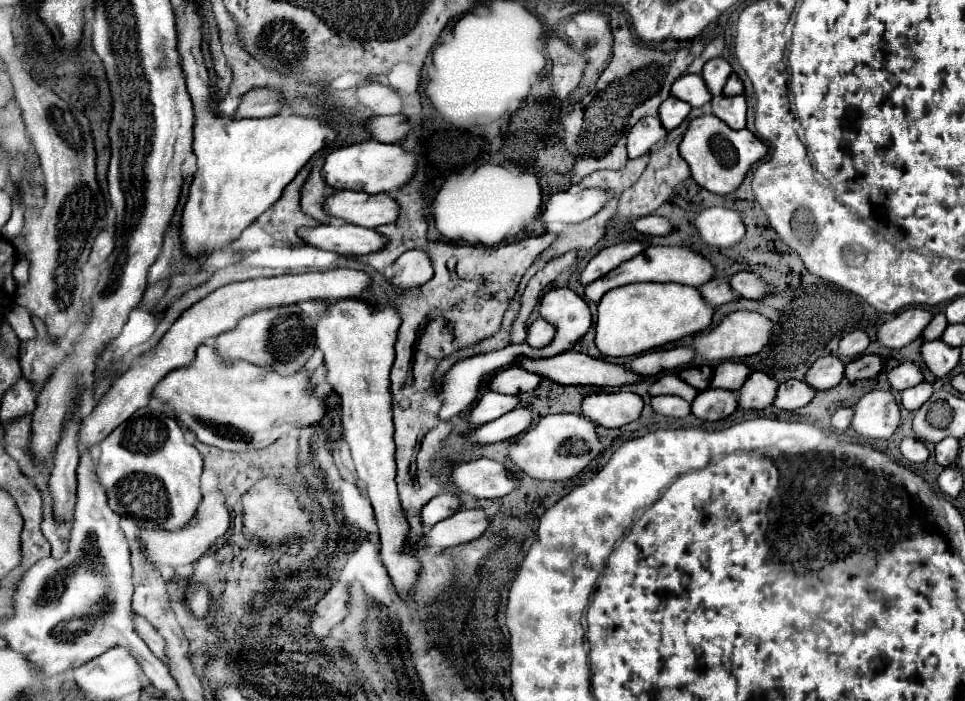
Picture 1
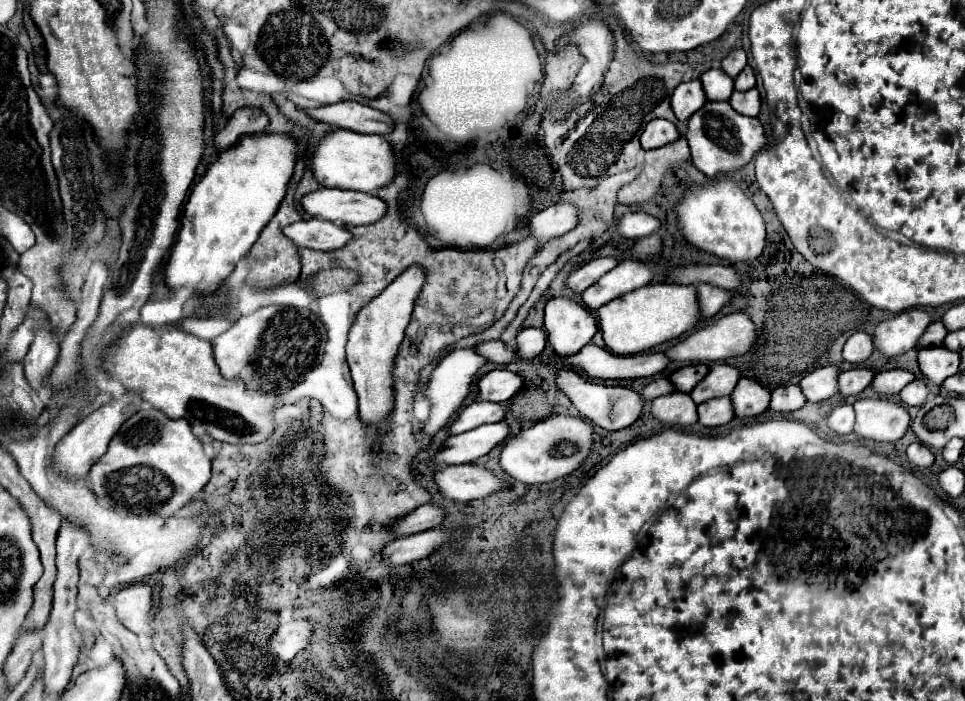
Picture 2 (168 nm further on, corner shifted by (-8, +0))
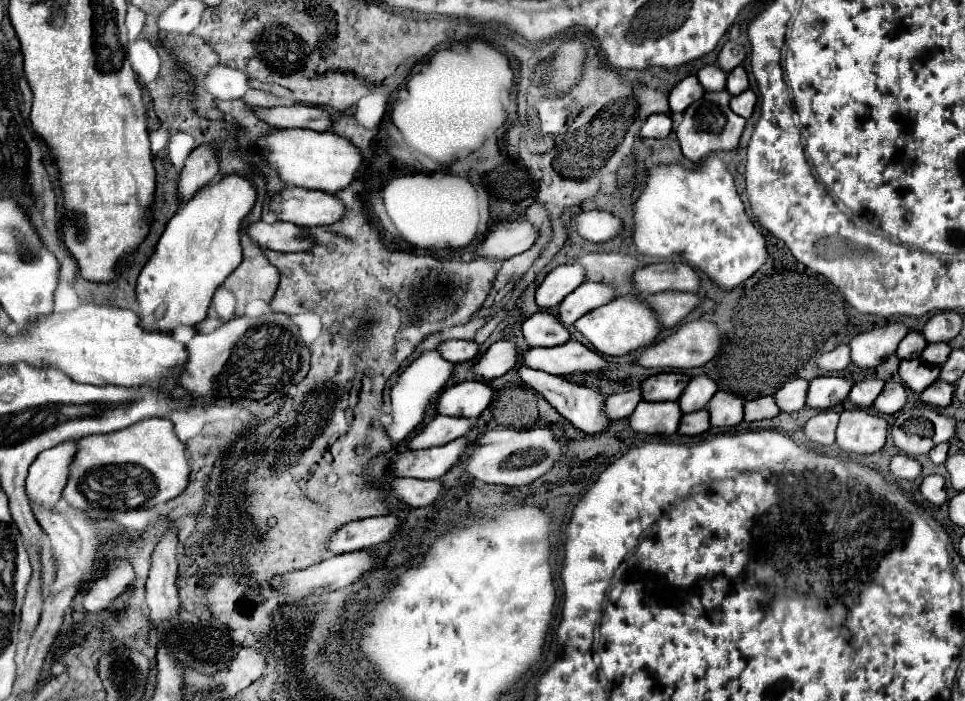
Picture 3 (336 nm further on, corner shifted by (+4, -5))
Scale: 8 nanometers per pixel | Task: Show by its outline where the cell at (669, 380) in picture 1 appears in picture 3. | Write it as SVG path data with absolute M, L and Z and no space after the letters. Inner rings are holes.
M630 390L630 392L624 392L624 394L612 394L604 402L604 414L610 420L628 418L634 412L634 408L640 400L642 400L640 390Z

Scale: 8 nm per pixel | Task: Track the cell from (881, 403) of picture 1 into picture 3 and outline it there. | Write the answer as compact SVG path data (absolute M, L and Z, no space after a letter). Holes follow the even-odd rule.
M862 408L844 410L836 428L836 444L844 452L874 454L878 452L888 434L888 422L882 416L868 414Z

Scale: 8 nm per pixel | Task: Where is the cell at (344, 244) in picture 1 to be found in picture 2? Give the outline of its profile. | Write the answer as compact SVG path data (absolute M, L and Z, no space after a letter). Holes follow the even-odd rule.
M308 219L292 223L284 229L284 235L290 237L298 247L320 251L340 249L354 239L354 235L348 229L324 219Z

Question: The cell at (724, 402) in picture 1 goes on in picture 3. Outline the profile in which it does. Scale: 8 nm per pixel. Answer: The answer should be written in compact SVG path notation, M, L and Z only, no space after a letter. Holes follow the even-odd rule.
M698 410L698 412L690 412L690 414L682 416L678 432L686 434L686 436L696 436L696 434L706 432L708 428L710 428L710 416L708 416L708 412L706 410Z

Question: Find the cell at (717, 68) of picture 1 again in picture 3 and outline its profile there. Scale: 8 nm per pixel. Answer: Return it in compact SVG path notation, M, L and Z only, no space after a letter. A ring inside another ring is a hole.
M728 40L728 42L722 46L720 54L718 54L718 66L720 66L724 72L730 72L732 68L740 66L744 58L746 58L746 48L744 48L742 44L734 42L734 40Z

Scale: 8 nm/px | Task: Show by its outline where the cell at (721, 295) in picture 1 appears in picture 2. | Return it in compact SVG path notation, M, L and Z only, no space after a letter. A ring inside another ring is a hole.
M710 283L698 285L698 301L704 317L714 317L730 299L732 299L732 291L712 287Z

